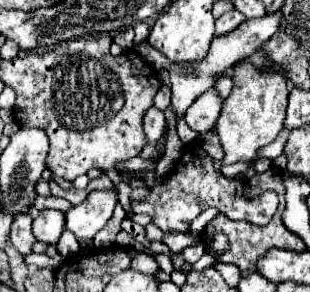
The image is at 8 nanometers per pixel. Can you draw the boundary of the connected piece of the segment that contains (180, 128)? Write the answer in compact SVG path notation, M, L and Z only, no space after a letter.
M182 116L177 121L177 132L184 144L188 144L194 141L198 136L198 133L196 131L189 128L187 123L185 122L184 116Z

